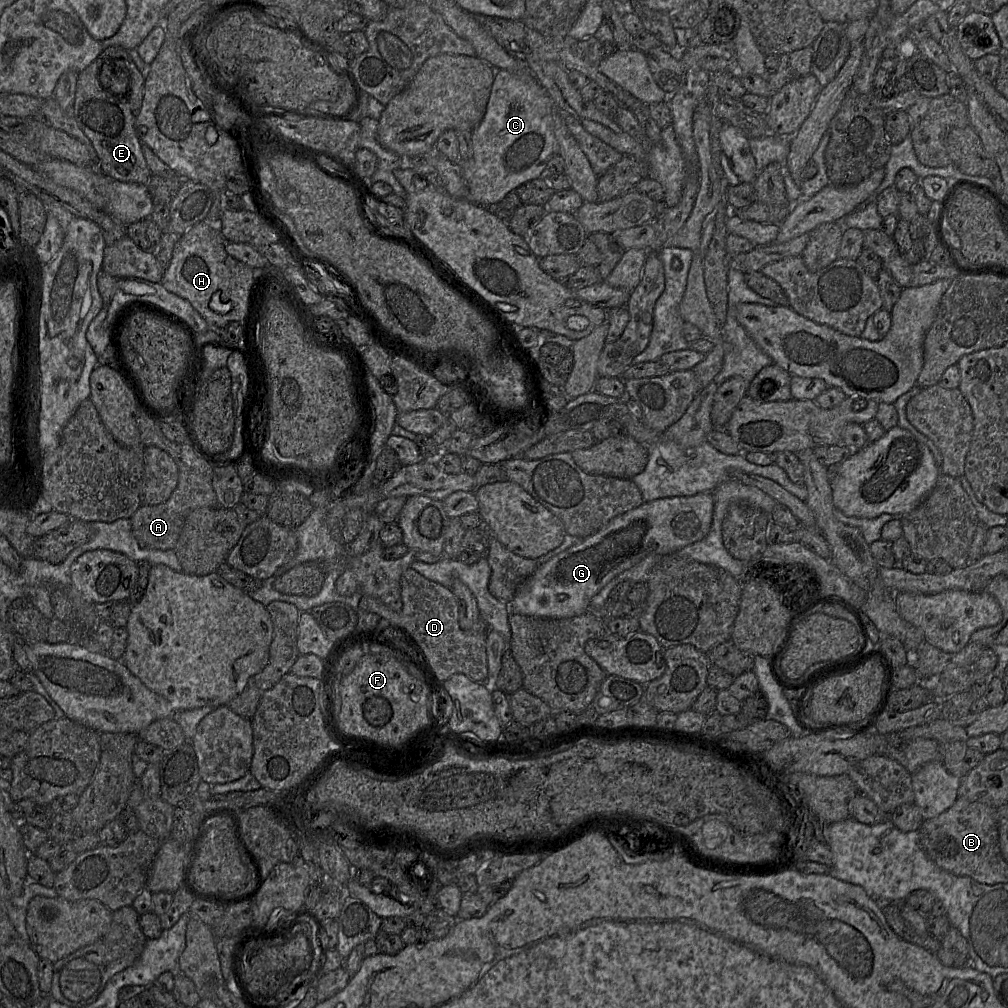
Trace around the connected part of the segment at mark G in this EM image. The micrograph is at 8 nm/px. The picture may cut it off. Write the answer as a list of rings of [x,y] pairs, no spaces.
[[[701,492],[694,496],[667,497],[644,502],[614,517],[594,534],[539,565],[535,572],[519,586],[509,603],[511,613],[547,618],[571,618],[584,614],[589,609],[591,599],[607,583],[637,565],[648,555],[672,554],[704,539],[711,528],[713,509],[712,492]]]

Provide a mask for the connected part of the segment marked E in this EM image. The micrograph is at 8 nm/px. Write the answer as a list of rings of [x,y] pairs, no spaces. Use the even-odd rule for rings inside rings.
[[[110,46],[84,70],[79,72],[74,101],[74,118],[84,134],[89,138],[97,155],[97,162],[91,167],[98,167],[104,175],[113,180],[147,185],[151,177],[136,128],[136,118],[140,112],[145,76],[137,68],[129,50],[120,46]],[[104,63],[109,63],[112,70],[121,72],[122,81],[127,80],[127,91],[124,95],[115,95],[103,88],[100,73]]]

